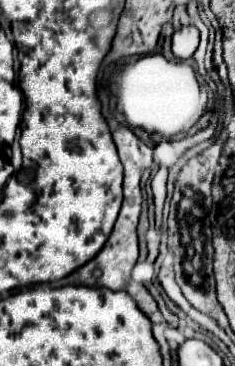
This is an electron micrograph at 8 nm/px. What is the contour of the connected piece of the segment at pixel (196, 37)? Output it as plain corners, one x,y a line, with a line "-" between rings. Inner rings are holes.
182,26
172,34
172,52
180,60
192,58
200,44
200,32
196,26

